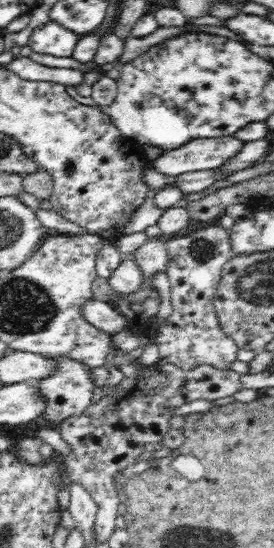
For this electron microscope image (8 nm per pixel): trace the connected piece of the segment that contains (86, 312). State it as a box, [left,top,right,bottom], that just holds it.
[81,297,125,334]

